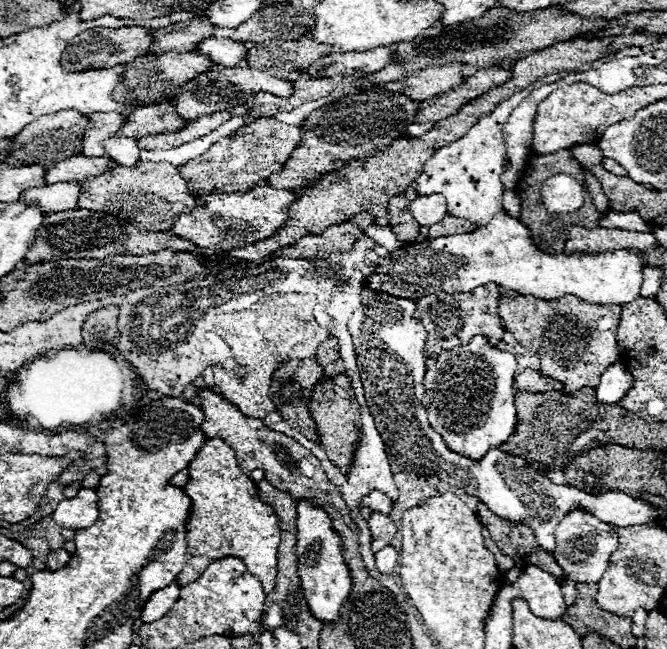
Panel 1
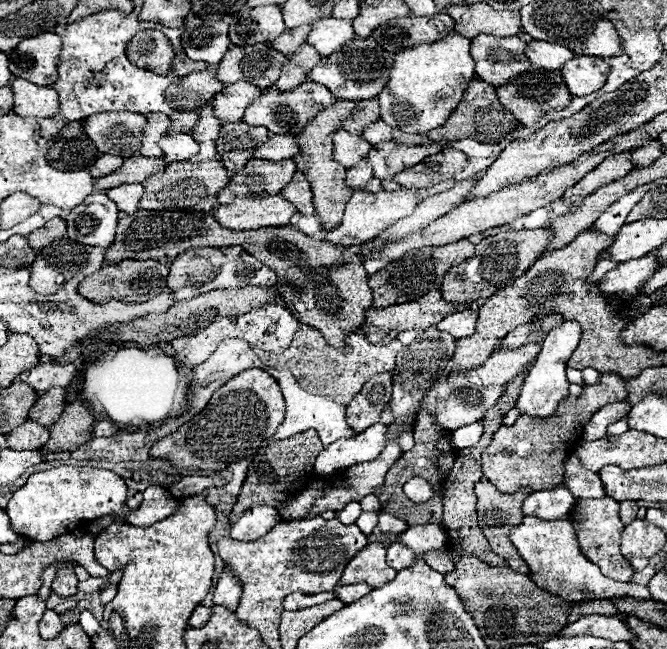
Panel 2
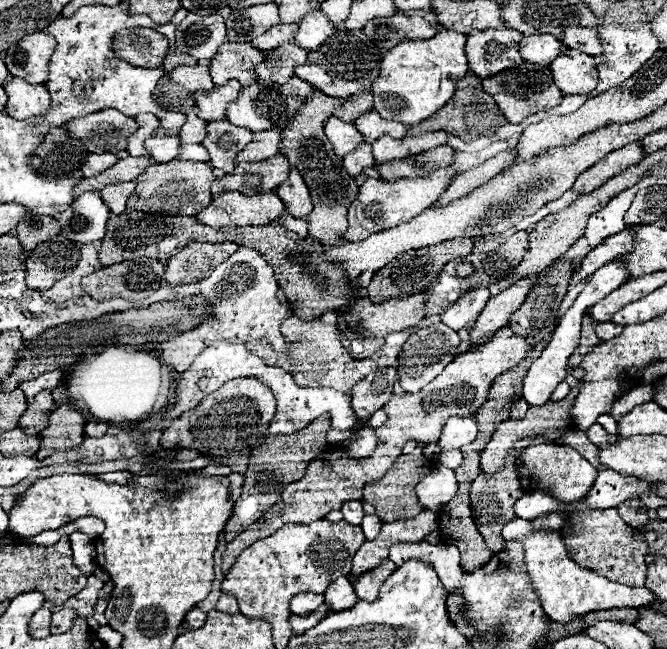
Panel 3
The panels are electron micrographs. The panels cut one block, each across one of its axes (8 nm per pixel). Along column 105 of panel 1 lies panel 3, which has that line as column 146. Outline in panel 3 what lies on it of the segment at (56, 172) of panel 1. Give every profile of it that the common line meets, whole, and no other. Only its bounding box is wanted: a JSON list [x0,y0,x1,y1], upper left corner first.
[74,156,156,196]

